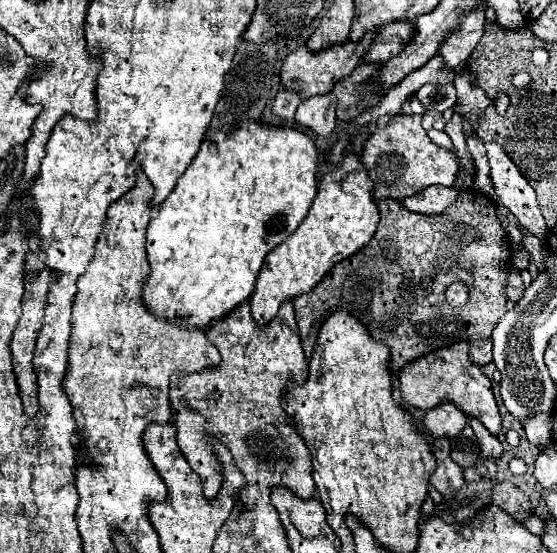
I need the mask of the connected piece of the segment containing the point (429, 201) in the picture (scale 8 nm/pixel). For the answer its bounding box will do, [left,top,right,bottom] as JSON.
[403,185,457,213]

